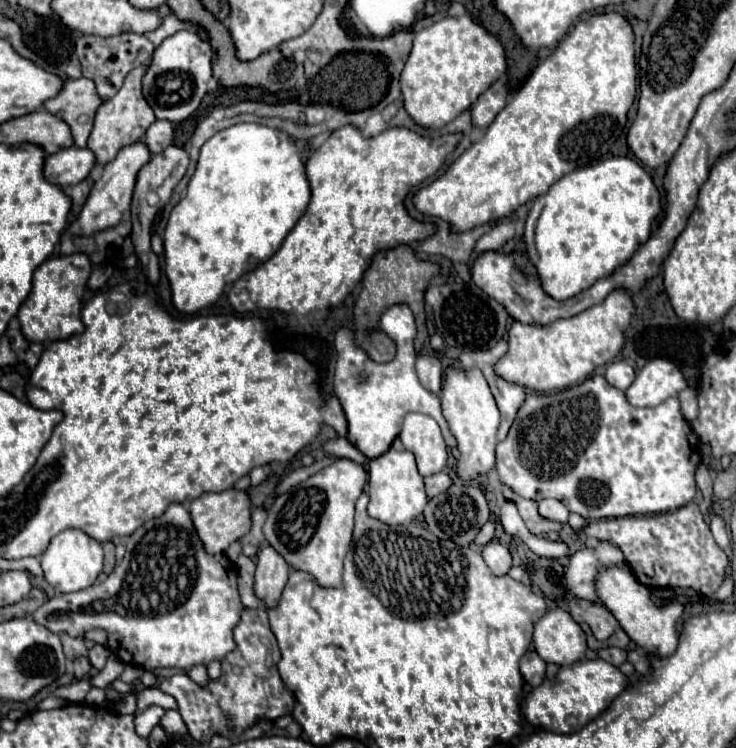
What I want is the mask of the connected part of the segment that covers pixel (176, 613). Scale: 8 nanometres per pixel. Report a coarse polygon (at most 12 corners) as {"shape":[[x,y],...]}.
{"shape":[[173,503],[33,619],[143,669],[235,649],[237,569]]}

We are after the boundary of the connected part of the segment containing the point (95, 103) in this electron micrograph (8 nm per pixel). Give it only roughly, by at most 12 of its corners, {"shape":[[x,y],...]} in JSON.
{"shape":[[87,77],[65,81],[45,101],[61,117],[77,147],[87,147],[97,107],[103,103]]}

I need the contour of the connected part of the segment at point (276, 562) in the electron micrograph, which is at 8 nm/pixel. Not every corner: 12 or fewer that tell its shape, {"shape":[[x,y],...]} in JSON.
{"shape":[[271,545],[257,553],[255,593],[277,605],[289,563]]}

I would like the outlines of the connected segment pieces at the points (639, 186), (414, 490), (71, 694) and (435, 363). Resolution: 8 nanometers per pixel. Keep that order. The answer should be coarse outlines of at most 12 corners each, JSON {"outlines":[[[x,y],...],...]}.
{"outlines":[[[632,156],[547,191],[535,267],[561,301],[625,265],[661,195]],[[411,451],[369,463],[367,513],[411,523],[427,505]],[[89,679],[55,689],[57,699],[81,703],[91,689]],[[417,355],[421,383],[439,393],[443,367],[435,355]]]}

